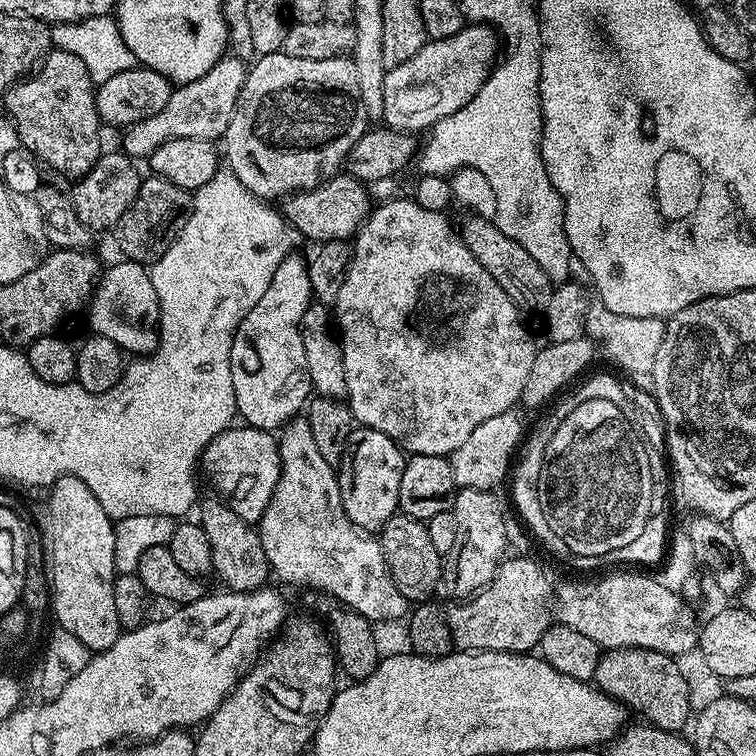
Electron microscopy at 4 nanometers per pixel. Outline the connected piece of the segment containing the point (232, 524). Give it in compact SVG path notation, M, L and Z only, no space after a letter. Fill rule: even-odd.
M216 494L211 495L199 501L198 523L202 526L202 530L206 530L206 539L210 541L212 572L224 583L221 585L229 592L257 592L270 580L268 559L266 550L262 550L260 533L253 525L238 518L238 514L234 514L227 499Z

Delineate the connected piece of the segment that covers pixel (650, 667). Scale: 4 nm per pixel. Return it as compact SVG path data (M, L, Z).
M610 648L601 655L594 684L601 692L623 704L625 709L632 711L633 708L640 715L637 717L643 718L652 727L680 734L687 724L689 727L693 712L688 680L676 664L679 663L673 657L658 650Z

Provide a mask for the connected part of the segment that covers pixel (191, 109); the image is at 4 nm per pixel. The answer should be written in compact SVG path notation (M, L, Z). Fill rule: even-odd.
M225 54L202 78L194 78L194 82L186 82L173 87L170 102L166 102L163 110L153 114L137 124L123 129L123 151L133 158L147 158L152 155L162 142L174 138L202 138L219 141L223 137L226 126L230 126L230 118L234 118L234 110L238 102L238 94L248 77L249 65L240 57Z

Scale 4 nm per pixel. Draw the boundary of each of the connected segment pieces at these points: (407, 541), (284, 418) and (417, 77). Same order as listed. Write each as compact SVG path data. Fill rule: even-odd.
M397 514L390 517L378 533L380 549L388 567L390 578L409 602L428 602L442 584L442 557L434 550L425 521L415 520L413 516Z
M293 254L284 259L278 270L274 270L274 278L270 286L266 286L266 294L262 294L262 298L258 298L258 302L254 302L254 306L242 318L230 346L230 382L234 382L234 398L239 419L247 427L283 429L284 425L299 413L296 411L300 407L301 411L309 403L308 392L313 391L313 386L306 366L306 346L302 342L300 327L306 310L313 302L308 260L300 257L300 254Z
M475 22L458 30L458 34L450 34L450 38L429 39L414 58L406 58L402 66L387 69L383 123L393 132L420 134L442 118L462 110L482 90L498 63L501 48L496 29Z

